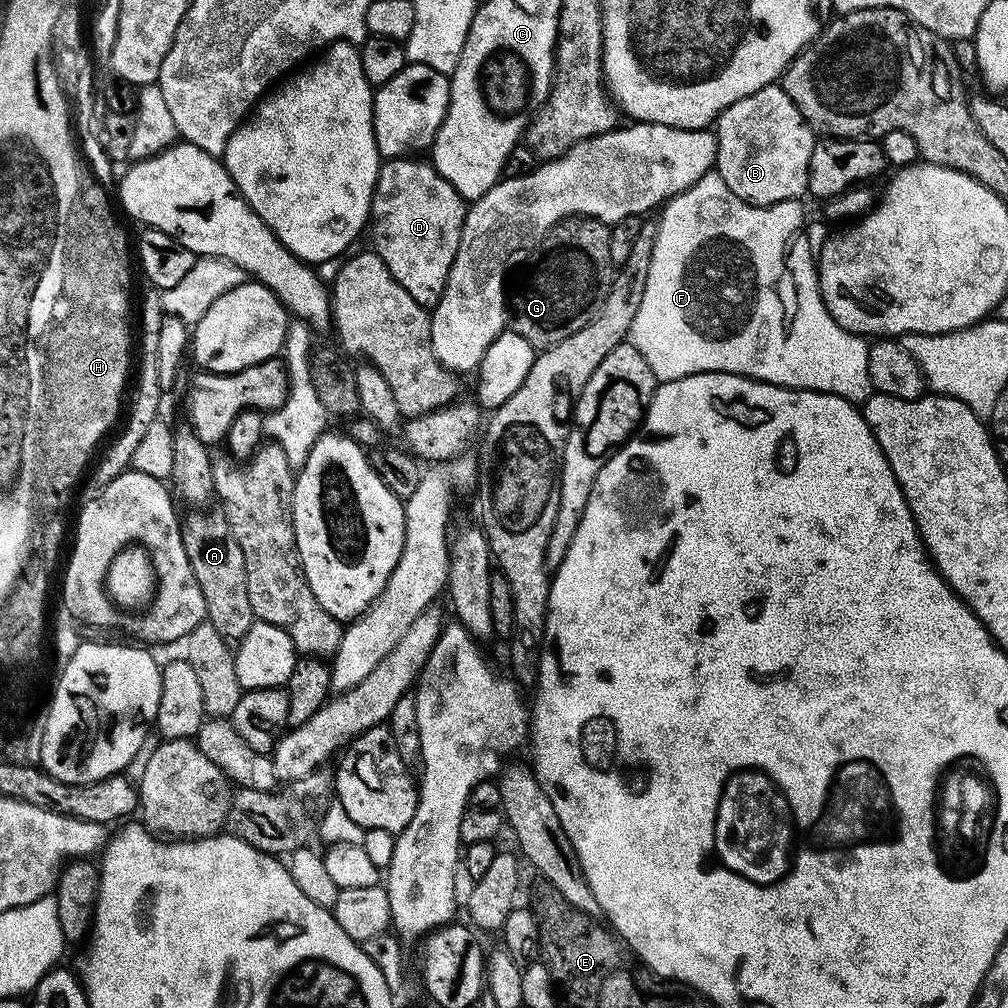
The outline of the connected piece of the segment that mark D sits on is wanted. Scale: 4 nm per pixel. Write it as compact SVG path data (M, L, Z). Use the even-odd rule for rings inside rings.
M397 156L381 163L372 195L371 247L386 262L386 270L394 274L398 286L414 302L431 310L440 301L454 254L458 254L466 201L431 162L416 159L420 158Z

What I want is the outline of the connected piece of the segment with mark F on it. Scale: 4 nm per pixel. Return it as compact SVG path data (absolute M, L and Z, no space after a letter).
M713 170L706 173L697 184L690 186L685 192L679 192L663 205L659 213L660 220L656 224L654 238L654 254L650 254L650 270L646 274L646 288L642 290L642 302L638 312L634 314L630 343L636 347L638 354L646 358L650 370L657 381L677 380L703 372L729 372L735 376L748 376L751 380L761 380L767 384L777 384L783 388L805 388L811 392L829 392L841 396L857 406L863 405L874 389L868 377L869 341L863 335L847 332L826 310L824 299L820 293L820 277L816 275L814 244L808 241L804 233L804 208L800 200L787 200L767 206L747 204L738 198L722 182L719 172Z

